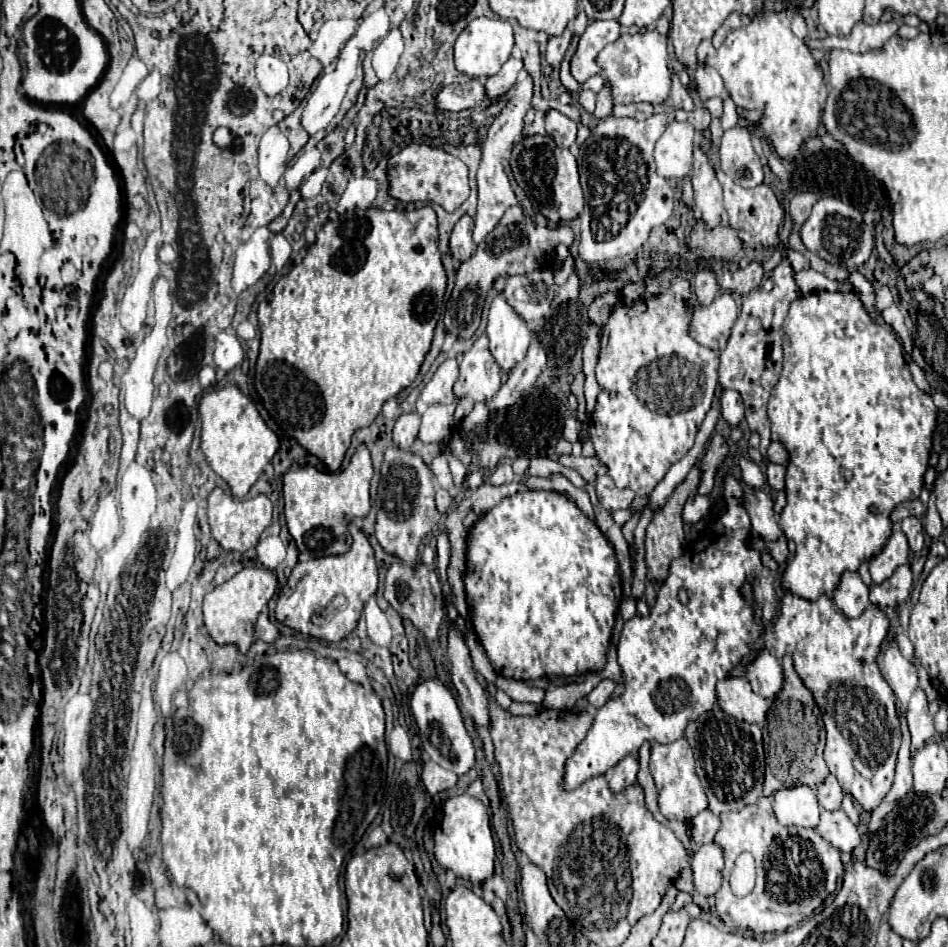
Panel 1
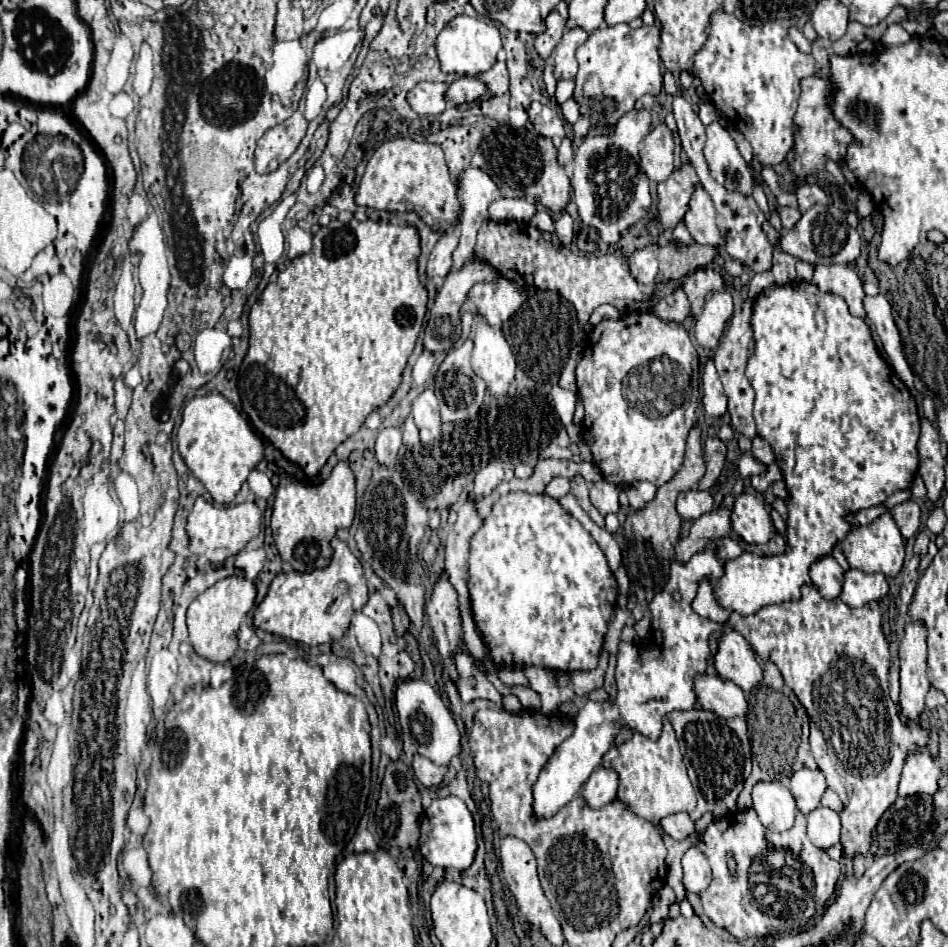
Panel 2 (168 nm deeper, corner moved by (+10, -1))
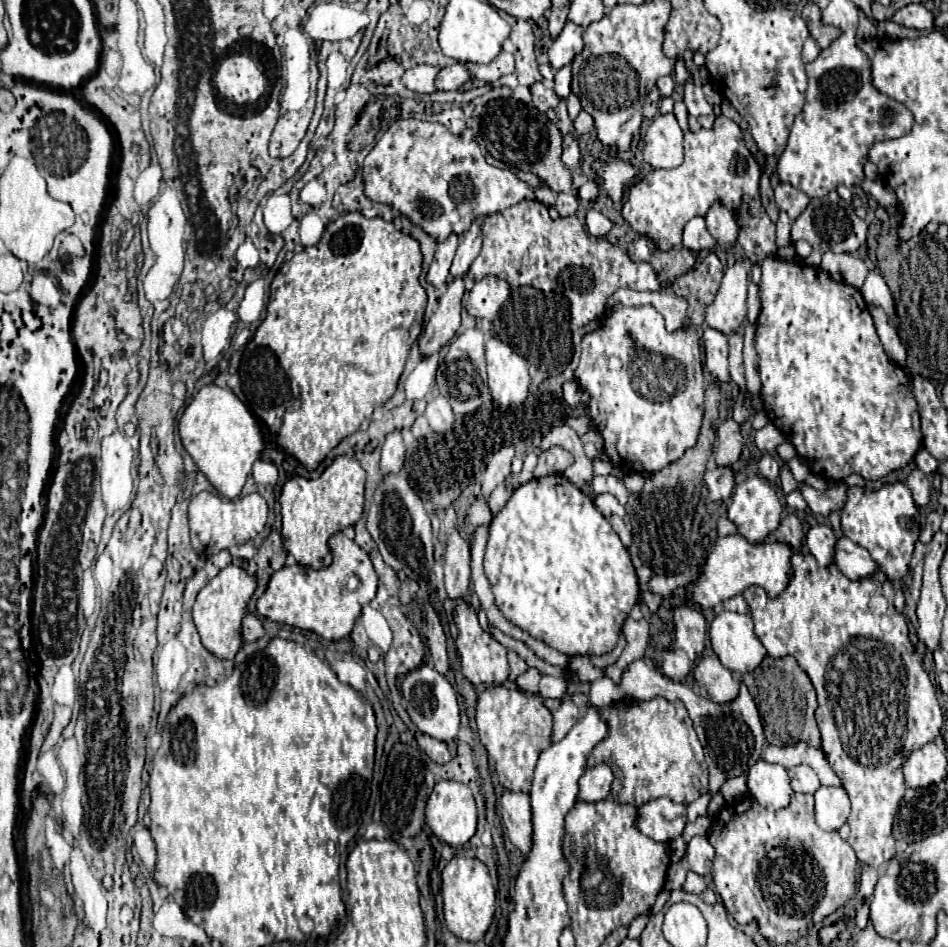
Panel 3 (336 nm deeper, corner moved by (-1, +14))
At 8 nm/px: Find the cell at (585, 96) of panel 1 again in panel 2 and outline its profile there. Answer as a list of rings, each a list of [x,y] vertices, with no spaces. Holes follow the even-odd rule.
[[[569,98],[565,104],[561,104],[561,114],[567,124],[573,124],[579,118],[579,106],[573,98]]]

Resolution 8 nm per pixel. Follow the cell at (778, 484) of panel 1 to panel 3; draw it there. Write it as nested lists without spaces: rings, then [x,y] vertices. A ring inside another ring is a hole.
[[[766,453],[766,455],[760,459],[758,469],[760,469],[760,473],[762,473],[768,481],[776,481],[776,477],[778,477],[778,473],[780,473],[780,463],[778,463],[776,457],[772,457],[772,455]]]

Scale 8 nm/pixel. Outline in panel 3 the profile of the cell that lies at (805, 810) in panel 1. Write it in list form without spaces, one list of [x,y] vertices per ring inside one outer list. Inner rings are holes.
[[[762,759],[748,771],[748,789],[760,805],[770,805],[774,809],[788,807],[794,795],[788,771],[782,765]]]

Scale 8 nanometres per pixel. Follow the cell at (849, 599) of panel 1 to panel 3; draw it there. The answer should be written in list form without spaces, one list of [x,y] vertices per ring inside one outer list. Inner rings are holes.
[[[828,525],[812,527],[806,535],[806,543],[820,567],[828,567],[834,563],[834,551],[836,551],[838,537],[834,535],[834,531]]]

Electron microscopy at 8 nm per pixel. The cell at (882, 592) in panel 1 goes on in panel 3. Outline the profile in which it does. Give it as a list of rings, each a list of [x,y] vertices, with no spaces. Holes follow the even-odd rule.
[[[848,537],[838,539],[834,563],[852,581],[868,579],[868,577],[880,573],[880,565],[870,557],[870,553],[864,547],[848,541]]]

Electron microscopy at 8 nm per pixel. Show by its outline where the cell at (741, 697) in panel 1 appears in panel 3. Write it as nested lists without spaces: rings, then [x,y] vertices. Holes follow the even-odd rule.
[[[702,657],[694,669],[694,679],[700,685],[700,695],[714,703],[728,703],[738,697],[740,681],[718,657]]]

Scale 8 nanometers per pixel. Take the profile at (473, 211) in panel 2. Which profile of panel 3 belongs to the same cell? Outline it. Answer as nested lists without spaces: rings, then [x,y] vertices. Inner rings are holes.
[[[476,219],[472,223],[472,227],[460,235],[460,245],[458,245],[452,269],[450,269],[452,277],[466,275],[472,261],[478,257],[480,245],[482,245],[482,223],[484,223],[484,219]]]

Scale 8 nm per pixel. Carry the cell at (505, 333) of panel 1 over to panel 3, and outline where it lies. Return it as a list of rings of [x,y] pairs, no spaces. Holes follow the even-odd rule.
[[[490,337],[486,343],[488,385],[500,405],[522,405],[528,395],[528,363],[508,343]]]

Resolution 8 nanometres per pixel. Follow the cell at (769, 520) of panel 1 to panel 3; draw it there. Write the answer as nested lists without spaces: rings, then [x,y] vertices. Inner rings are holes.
[[[750,477],[736,485],[728,519],[738,525],[738,533],[752,543],[760,543],[780,523],[782,503],[764,477]]]

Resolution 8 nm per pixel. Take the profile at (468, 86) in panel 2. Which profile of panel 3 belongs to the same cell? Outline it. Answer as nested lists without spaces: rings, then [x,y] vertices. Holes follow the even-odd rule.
[[[456,63],[456,65],[440,69],[440,73],[436,77],[436,89],[440,89],[440,91],[460,89],[460,85],[470,79],[472,79],[472,73],[466,67],[466,63]]]

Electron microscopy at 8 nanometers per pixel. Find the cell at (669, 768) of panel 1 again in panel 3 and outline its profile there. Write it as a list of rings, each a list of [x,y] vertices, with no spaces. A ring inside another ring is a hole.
[[[656,697],[650,701],[632,701],[628,707],[614,705],[614,707],[602,709],[602,713],[604,713],[604,719],[608,721],[610,735],[608,735],[608,739],[604,739],[596,745],[596,749],[592,751],[592,755],[588,759],[588,767],[594,767],[598,763],[614,765],[614,783],[612,783],[610,795],[616,801],[640,807],[648,801],[668,797],[672,801],[688,805],[706,791],[708,771],[704,765],[704,751],[696,737],[692,719],[688,717],[682,701],[666,701],[664,697]]]

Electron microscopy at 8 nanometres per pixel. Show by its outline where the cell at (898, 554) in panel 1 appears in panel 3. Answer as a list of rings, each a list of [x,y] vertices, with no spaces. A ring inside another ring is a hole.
[[[904,483],[884,485],[878,491],[864,491],[862,487],[852,487],[848,491],[848,501],[840,511],[840,517],[844,535],[860,547],[866,547],[890,581],[902,579],[906,575],[914,543],[920,535],[920,525],[918,507],[914,505],[912,493]]]

